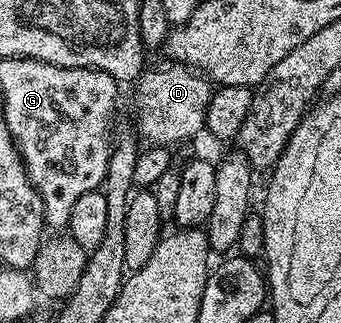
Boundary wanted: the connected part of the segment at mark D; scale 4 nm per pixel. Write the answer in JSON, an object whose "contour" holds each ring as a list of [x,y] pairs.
{"contour":[[[167,64],[161,69],[149,68],[141,72],[135,82],[137,129],[135,132],[148,145],[176,147],[179,141],[188,141],[191,137],[205,132],[206,107],[210,107],[214,85],[207,77],[187,65]]]}

